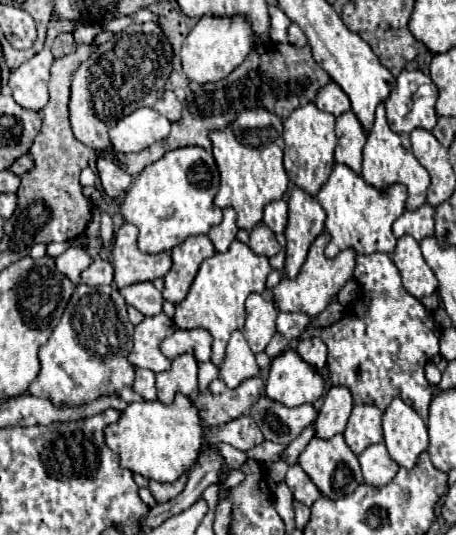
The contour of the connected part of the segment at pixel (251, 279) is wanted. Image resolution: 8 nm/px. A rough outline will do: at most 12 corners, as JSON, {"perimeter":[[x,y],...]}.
{"perimeter":[[241,241],[201,263],[175,305],[179,329],[213,335],[221,367],[245,299],[271,265]]}

